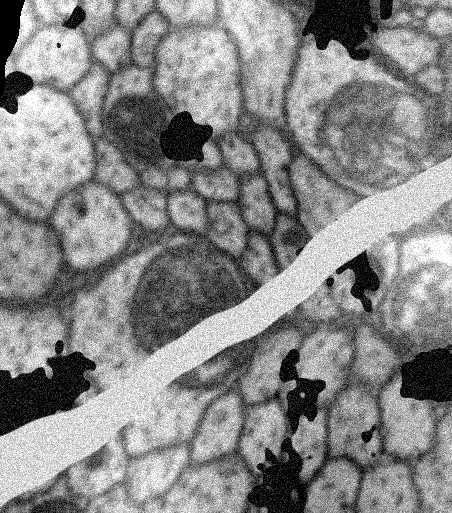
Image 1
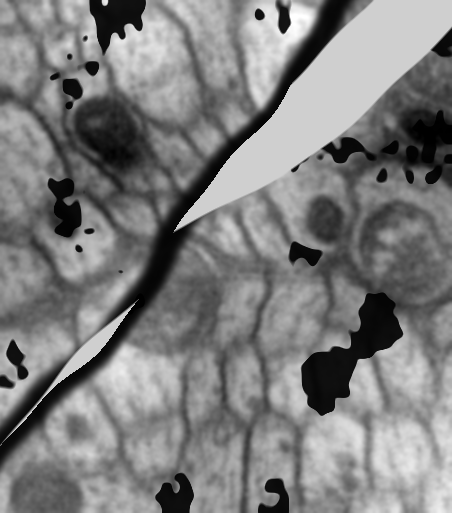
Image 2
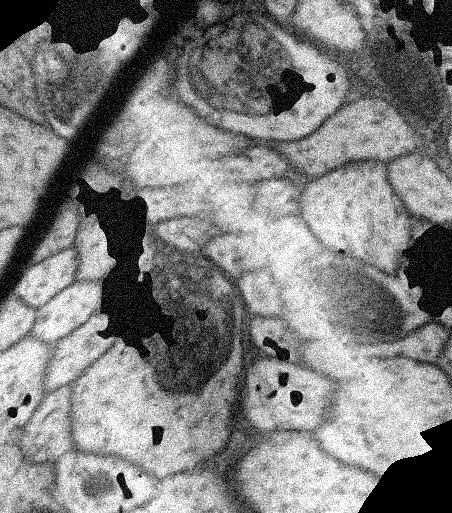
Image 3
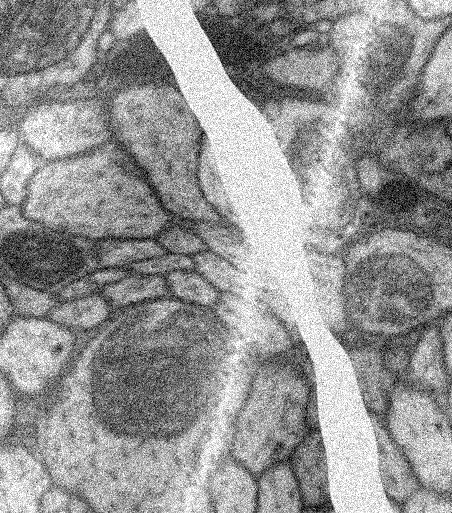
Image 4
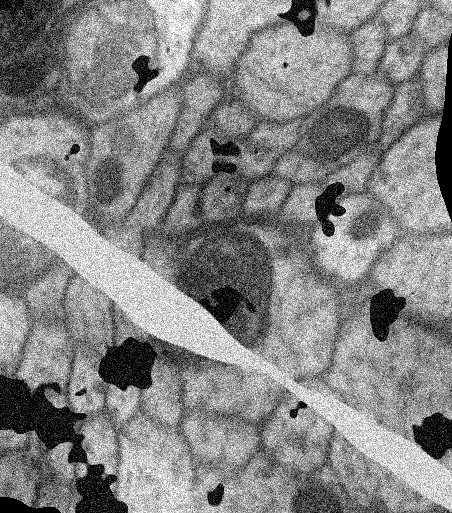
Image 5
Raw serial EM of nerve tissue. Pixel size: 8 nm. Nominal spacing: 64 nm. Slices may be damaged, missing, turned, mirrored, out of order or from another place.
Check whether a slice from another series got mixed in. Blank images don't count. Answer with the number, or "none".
none

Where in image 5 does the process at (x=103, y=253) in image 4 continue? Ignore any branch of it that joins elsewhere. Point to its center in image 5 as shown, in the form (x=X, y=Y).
(x=273, y=135)

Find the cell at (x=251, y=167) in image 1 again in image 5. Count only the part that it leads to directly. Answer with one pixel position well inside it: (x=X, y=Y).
(x=234, y=120)

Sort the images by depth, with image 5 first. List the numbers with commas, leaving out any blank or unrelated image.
5, 2, 1, 3, 4

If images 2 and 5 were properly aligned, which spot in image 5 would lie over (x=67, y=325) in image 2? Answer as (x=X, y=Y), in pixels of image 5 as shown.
(x=346, y=329)

